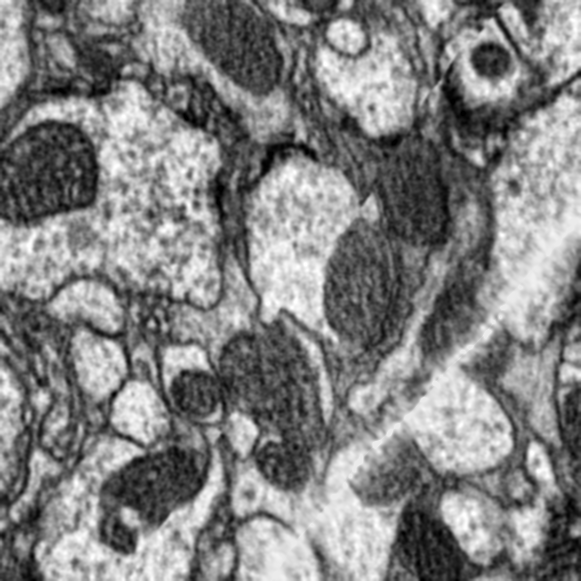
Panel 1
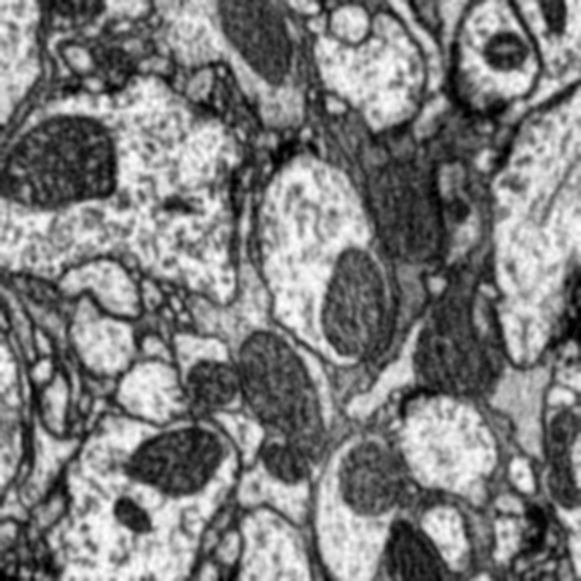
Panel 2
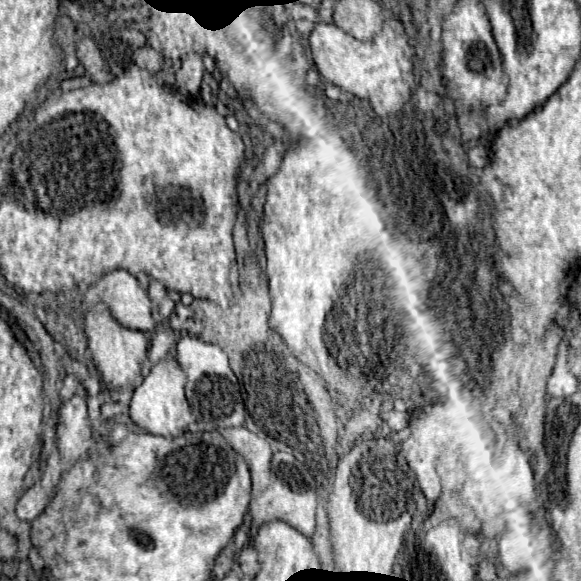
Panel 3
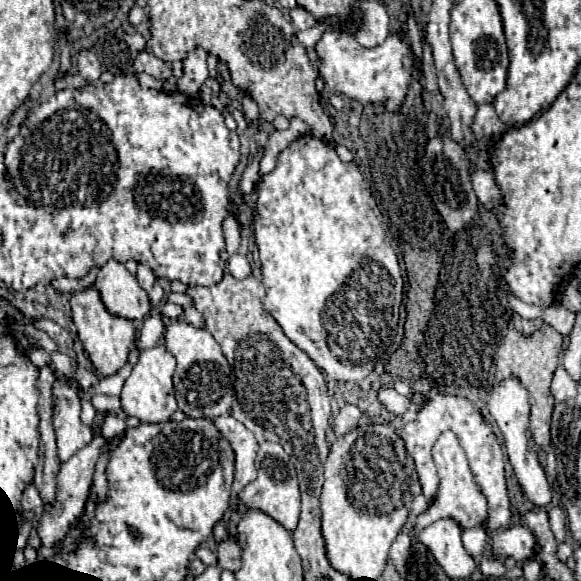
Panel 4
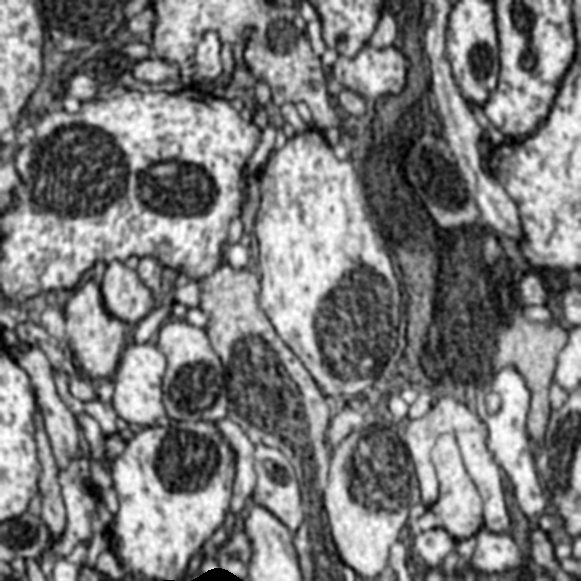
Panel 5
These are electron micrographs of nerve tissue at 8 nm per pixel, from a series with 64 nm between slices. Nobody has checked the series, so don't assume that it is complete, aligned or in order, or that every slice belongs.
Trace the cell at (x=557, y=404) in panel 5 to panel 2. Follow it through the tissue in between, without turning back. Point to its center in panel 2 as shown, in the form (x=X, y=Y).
(x=559, y=397)

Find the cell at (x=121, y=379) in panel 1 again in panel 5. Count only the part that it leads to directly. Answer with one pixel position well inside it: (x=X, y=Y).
(x=97, y=341)

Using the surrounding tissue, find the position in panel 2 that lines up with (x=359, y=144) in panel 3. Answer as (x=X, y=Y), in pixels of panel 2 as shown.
(x=354, y=167)

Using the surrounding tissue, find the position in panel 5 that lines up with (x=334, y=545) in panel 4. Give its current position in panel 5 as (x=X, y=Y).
(x=337, y=547)

